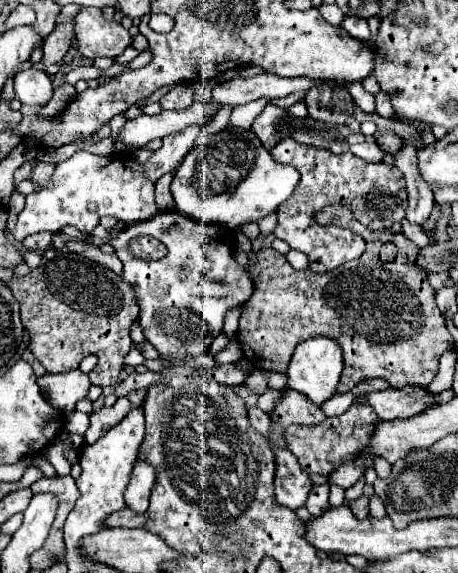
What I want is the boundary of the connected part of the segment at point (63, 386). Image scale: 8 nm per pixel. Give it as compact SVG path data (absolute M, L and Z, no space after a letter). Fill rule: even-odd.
M80 369L62 373L62 375L44 375L38 379L38 385L54 409L62 413L72 413L76 401L86 397L90 389L90 379Z

